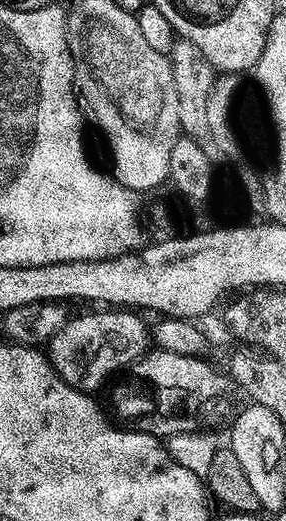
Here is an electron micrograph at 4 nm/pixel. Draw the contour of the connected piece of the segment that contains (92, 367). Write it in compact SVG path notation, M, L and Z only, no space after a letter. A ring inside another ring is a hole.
M93 309L90 315L77 315L66 318L65 324L54 332L47 342L47 358L55 369L55 373L59 373L59 377L63 381L67 381L67 385L79 387L86 392L96 392L96 387L110 377L116 376L118 372L134 363L140 355L145 354L151 343L151 335L147 330L147 323L140 319L140 314L134 313L129 309Z

